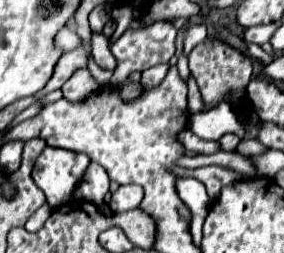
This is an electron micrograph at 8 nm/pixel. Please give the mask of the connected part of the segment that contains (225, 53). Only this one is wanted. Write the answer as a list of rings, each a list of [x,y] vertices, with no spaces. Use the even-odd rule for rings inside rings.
[[[208,36],[204,42],[194,46],[194,50],[188,56],[188,64],[190,64],[190,74],[194,76],[194,80],[200,88],[204,110],[210,110],[222,102],[232,104],[232,110],[236,114],[250,110],[250,102],[246,100],[246,86],[252,78],[252,62],[240,50],[228,46],[222,40]]]

